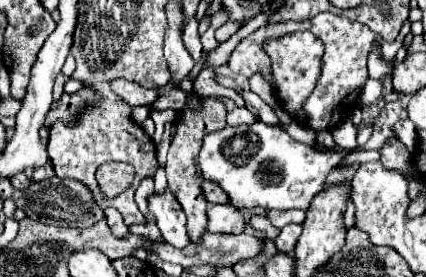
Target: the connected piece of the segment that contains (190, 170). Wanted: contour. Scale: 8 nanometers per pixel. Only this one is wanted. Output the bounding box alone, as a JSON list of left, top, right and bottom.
[166,98,226,244]

